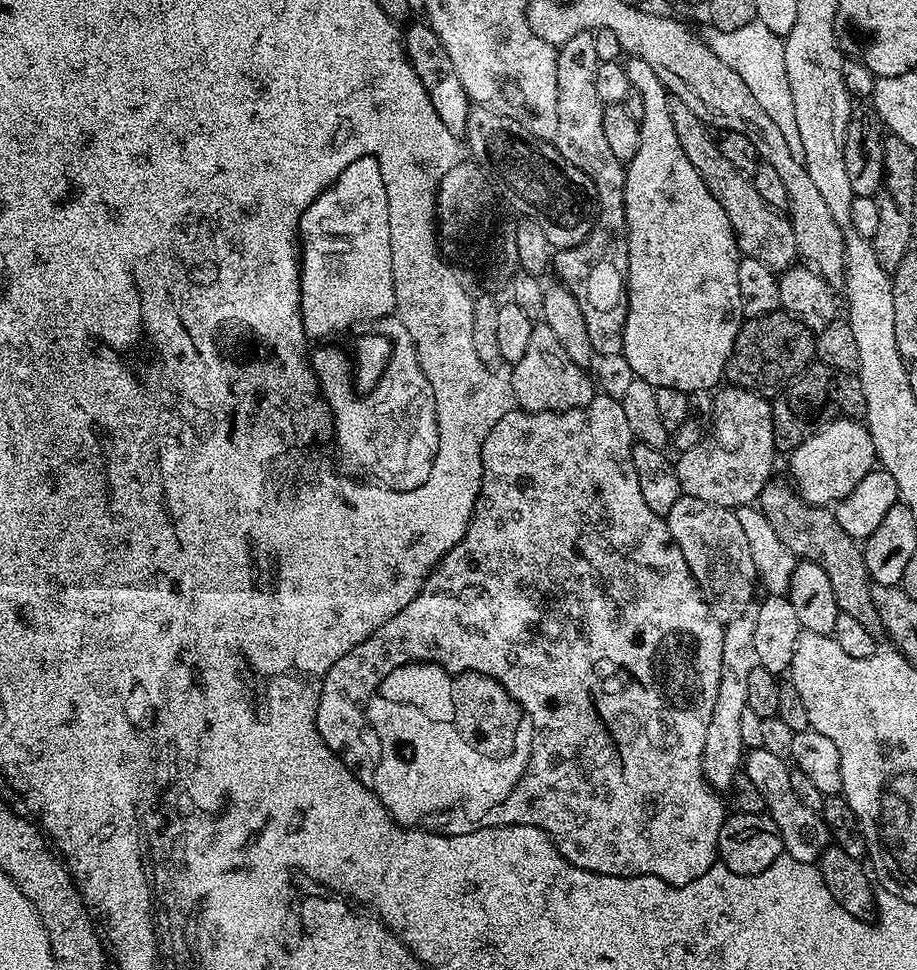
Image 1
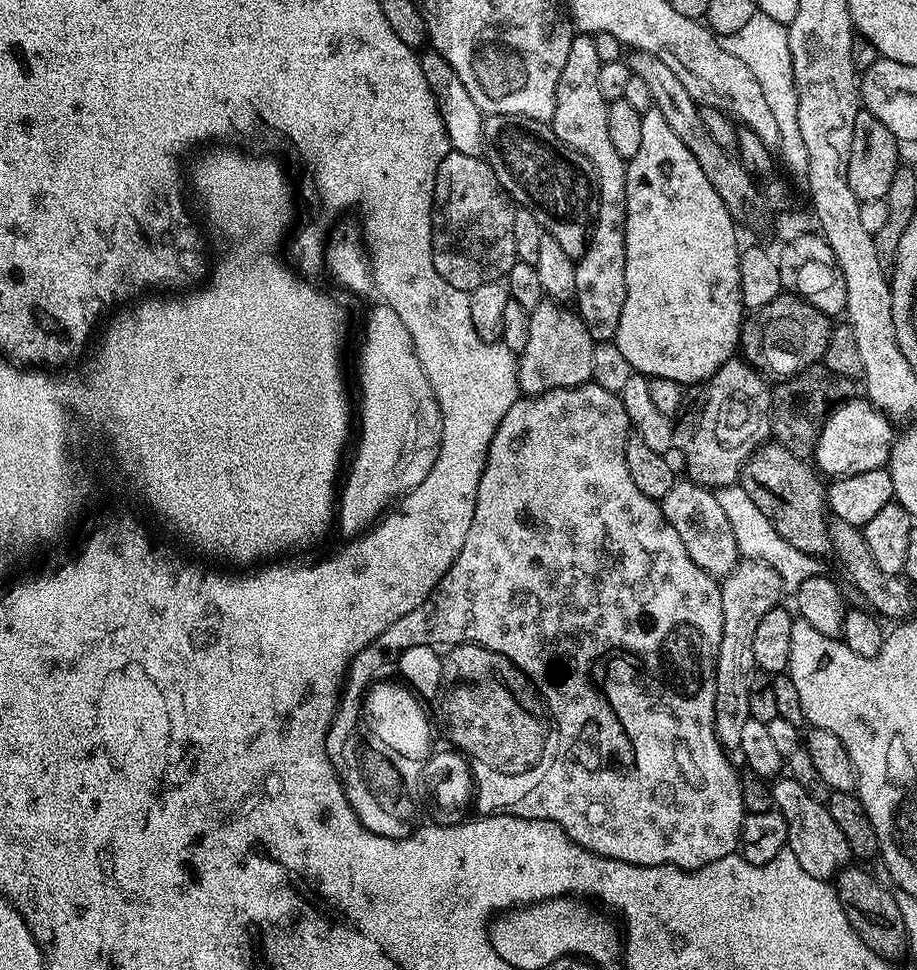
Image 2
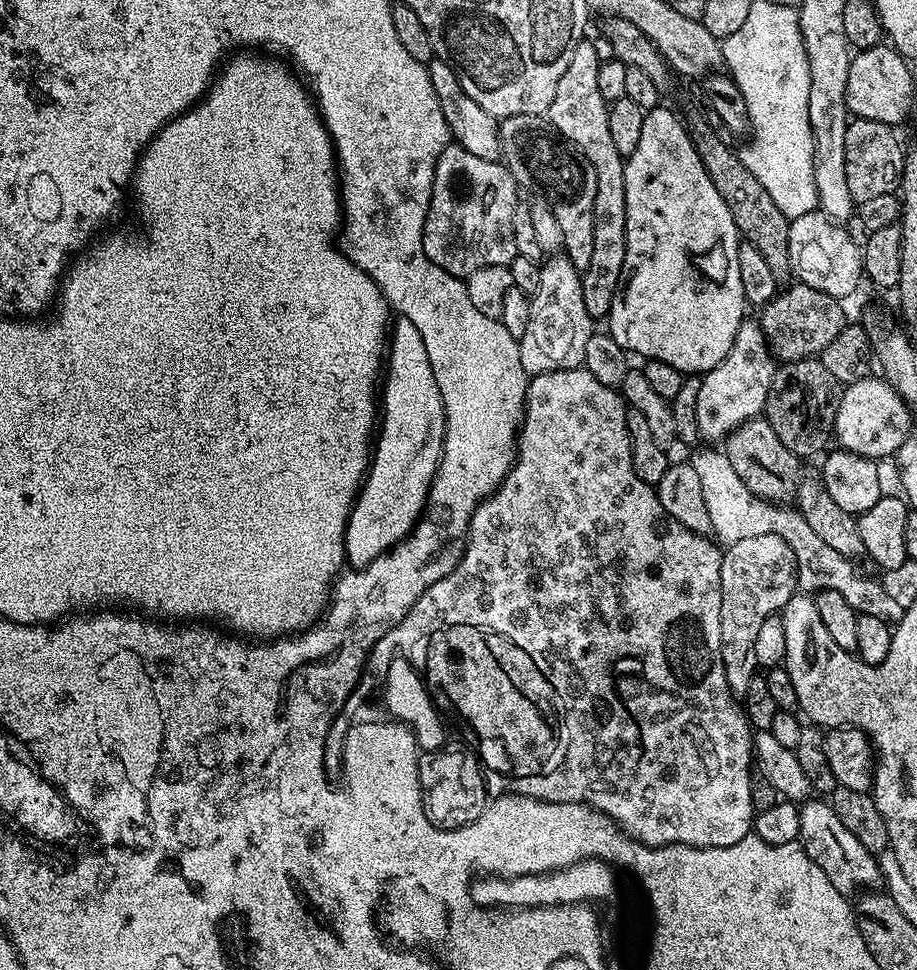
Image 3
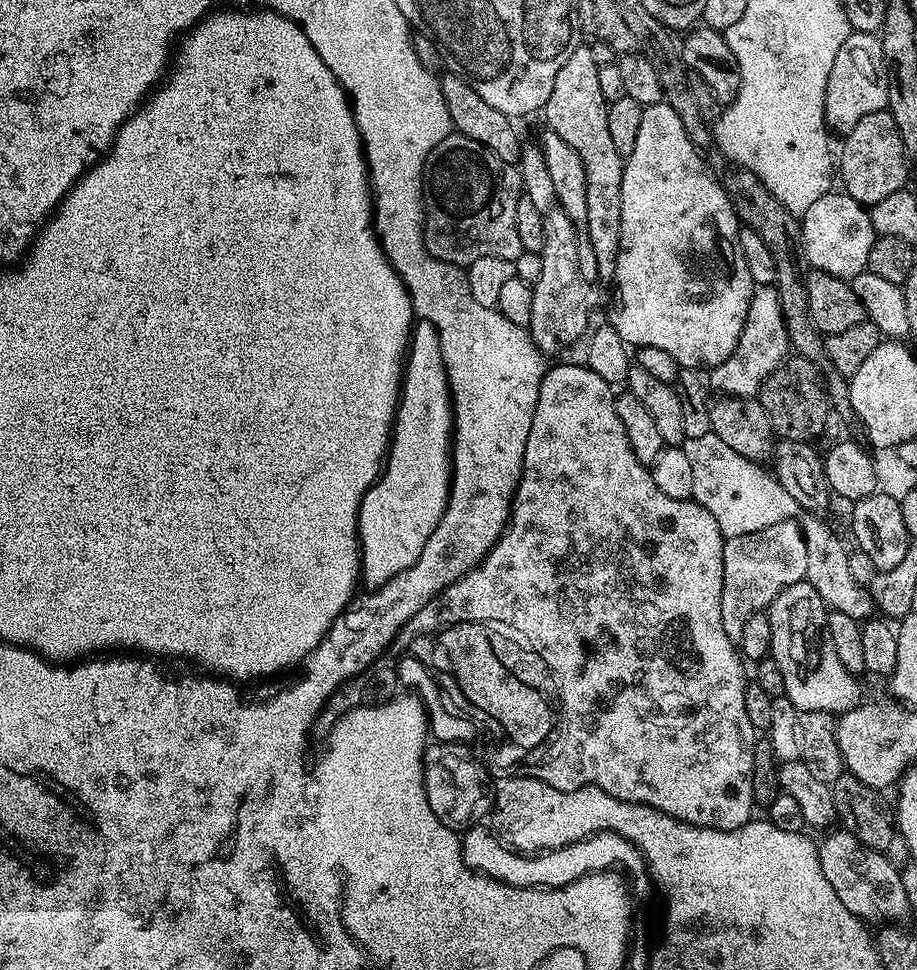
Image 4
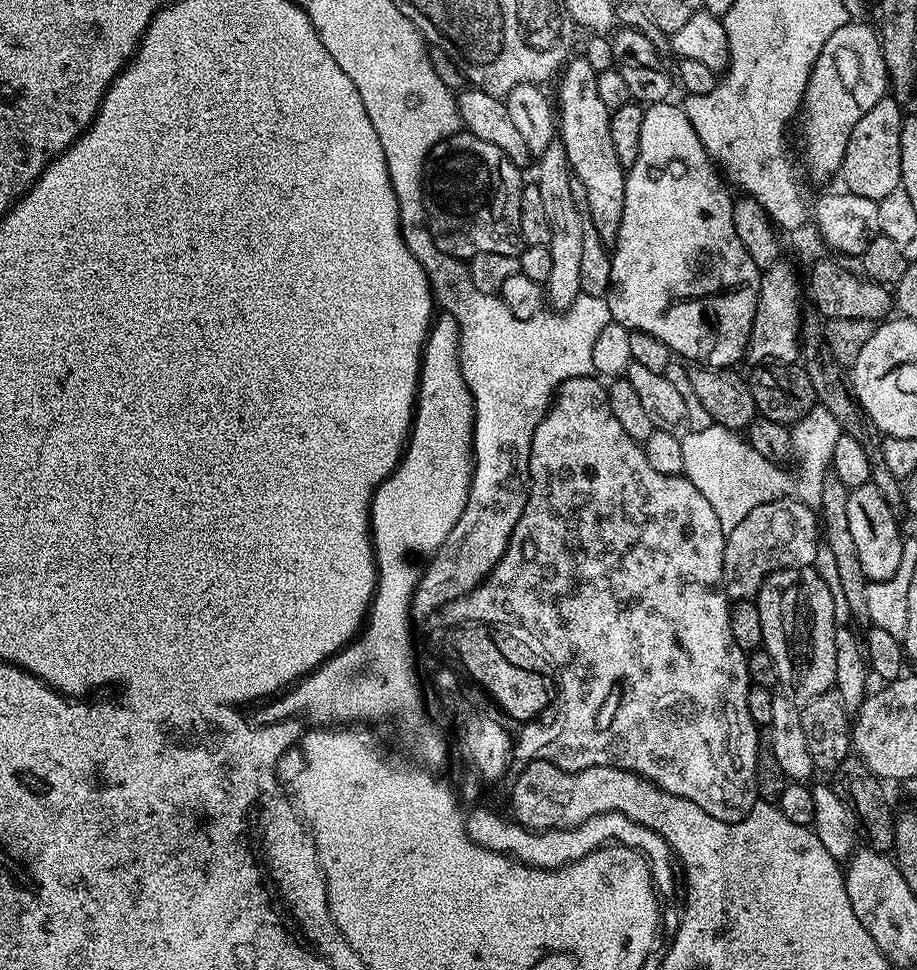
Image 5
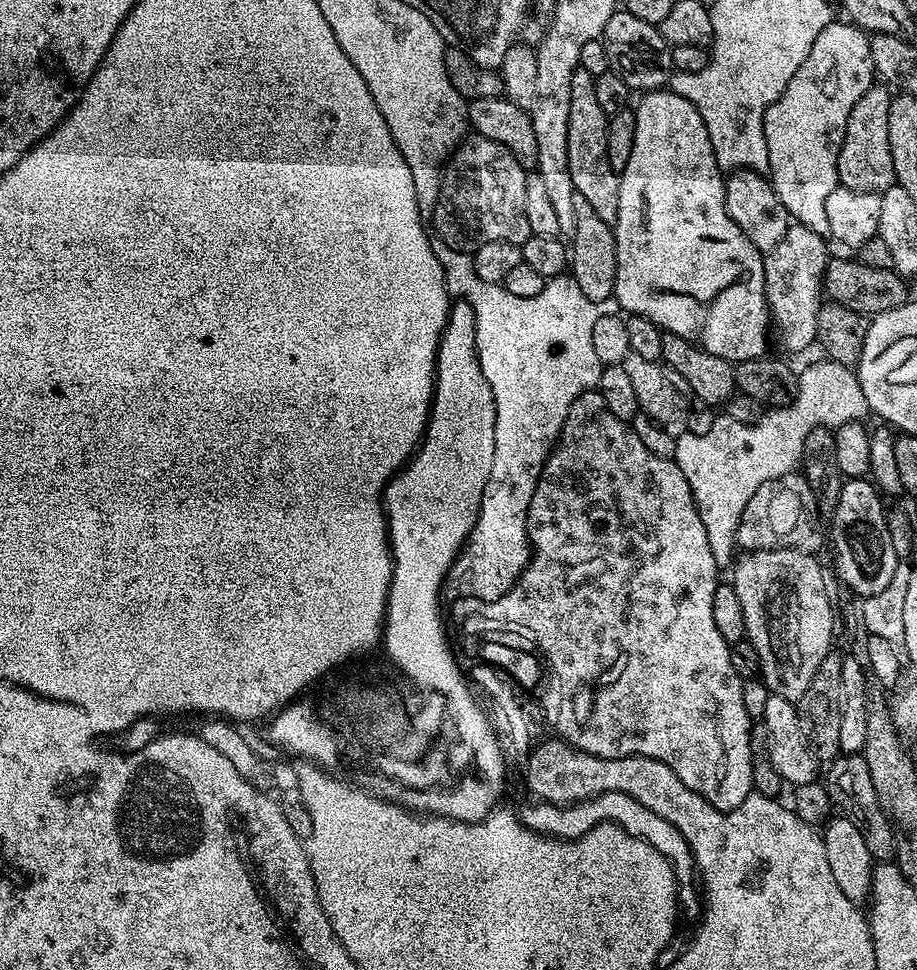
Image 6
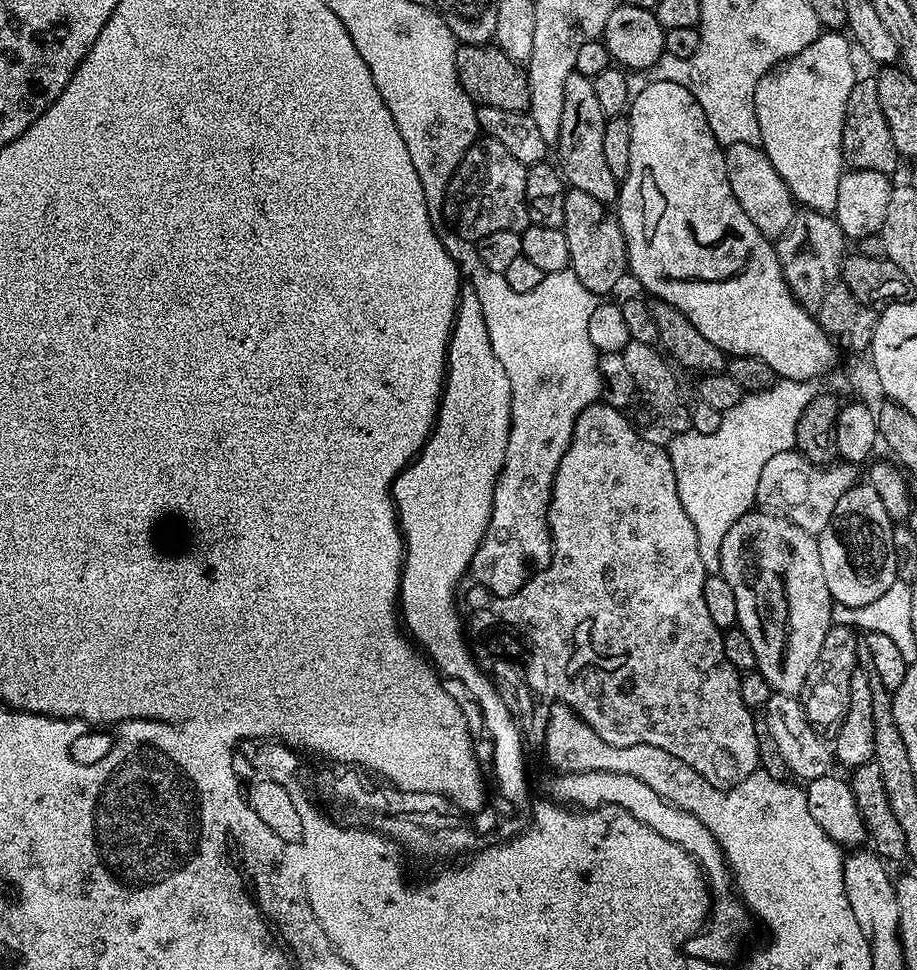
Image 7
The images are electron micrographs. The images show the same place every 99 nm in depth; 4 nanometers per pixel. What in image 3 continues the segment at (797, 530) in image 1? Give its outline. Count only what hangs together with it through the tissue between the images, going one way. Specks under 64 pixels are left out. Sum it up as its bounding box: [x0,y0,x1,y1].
[726,418,802,506]

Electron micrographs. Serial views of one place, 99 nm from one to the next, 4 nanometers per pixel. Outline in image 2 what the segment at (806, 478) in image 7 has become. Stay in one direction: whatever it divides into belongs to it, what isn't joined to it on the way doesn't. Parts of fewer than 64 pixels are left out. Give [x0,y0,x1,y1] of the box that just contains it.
[714,559,782,750]

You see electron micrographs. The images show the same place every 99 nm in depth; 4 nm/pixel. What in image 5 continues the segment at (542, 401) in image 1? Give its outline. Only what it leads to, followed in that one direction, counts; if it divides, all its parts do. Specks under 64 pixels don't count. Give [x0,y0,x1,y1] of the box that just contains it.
[534,142,582,309]

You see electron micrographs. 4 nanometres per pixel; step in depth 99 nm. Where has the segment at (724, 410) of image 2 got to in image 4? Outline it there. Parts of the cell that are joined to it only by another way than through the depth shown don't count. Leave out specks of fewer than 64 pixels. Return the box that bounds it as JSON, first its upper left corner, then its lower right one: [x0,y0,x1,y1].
[707,286,790,398]

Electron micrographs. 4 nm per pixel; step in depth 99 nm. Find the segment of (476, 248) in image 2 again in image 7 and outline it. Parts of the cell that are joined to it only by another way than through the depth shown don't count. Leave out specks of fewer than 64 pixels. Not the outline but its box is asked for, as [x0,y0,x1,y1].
[442,138,530,242]

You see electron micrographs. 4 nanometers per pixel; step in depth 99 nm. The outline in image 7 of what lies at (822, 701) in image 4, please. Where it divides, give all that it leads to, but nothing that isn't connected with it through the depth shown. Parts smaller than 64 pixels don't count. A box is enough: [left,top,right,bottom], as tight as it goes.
[719,510,834,696]

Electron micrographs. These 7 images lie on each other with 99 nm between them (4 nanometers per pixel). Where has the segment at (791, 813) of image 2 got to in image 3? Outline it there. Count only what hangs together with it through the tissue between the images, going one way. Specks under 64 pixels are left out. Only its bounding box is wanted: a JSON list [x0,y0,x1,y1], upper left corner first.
[798,798,880,894]

